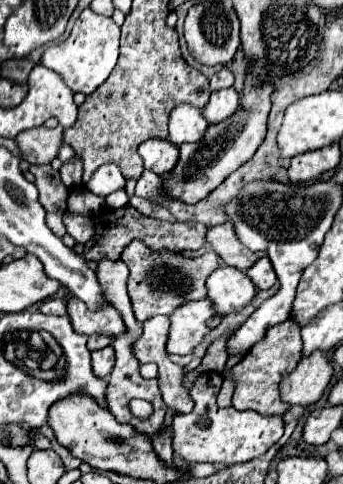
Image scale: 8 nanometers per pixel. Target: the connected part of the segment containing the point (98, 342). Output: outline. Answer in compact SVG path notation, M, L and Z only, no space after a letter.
M95 333L95 335L91 335L91 337L89 337L89 343L87 343L87 347L89 347L89 351L95 351L95 349L103 349L103 347L111 345L111 341L113 341L113 337Z

